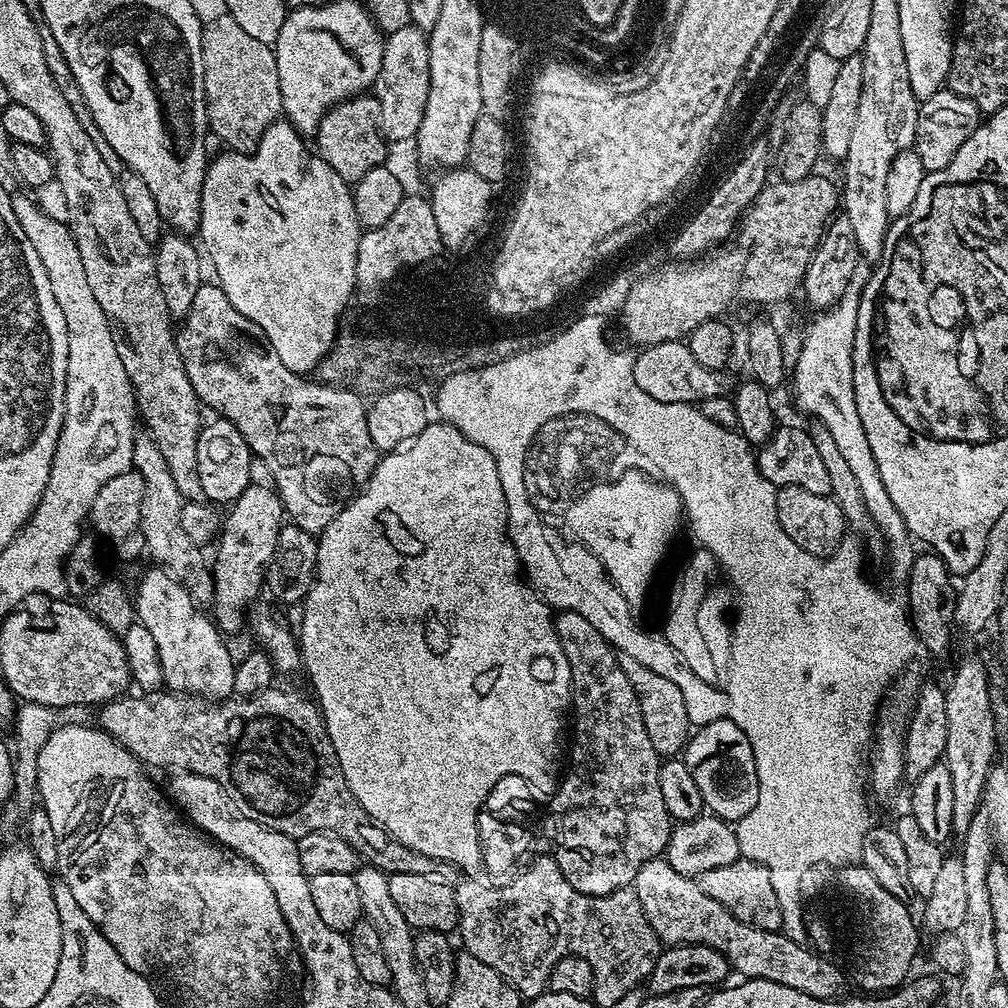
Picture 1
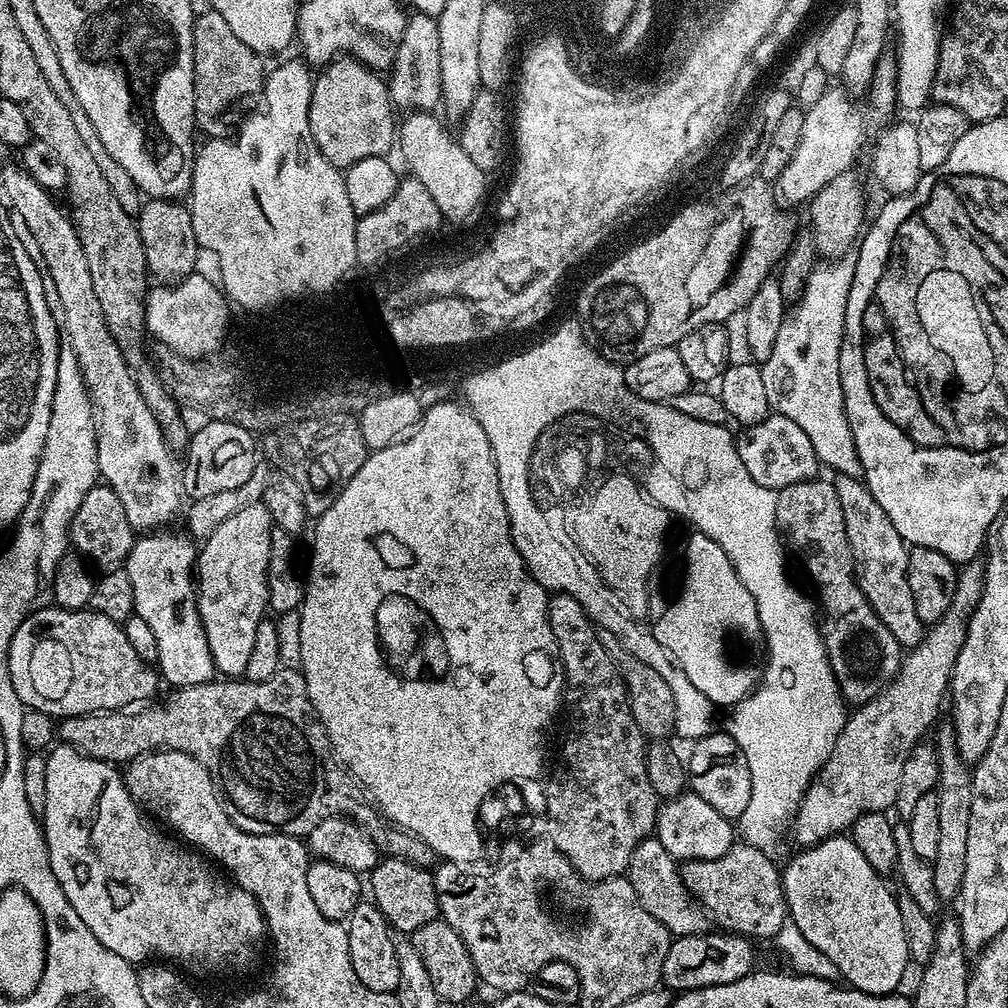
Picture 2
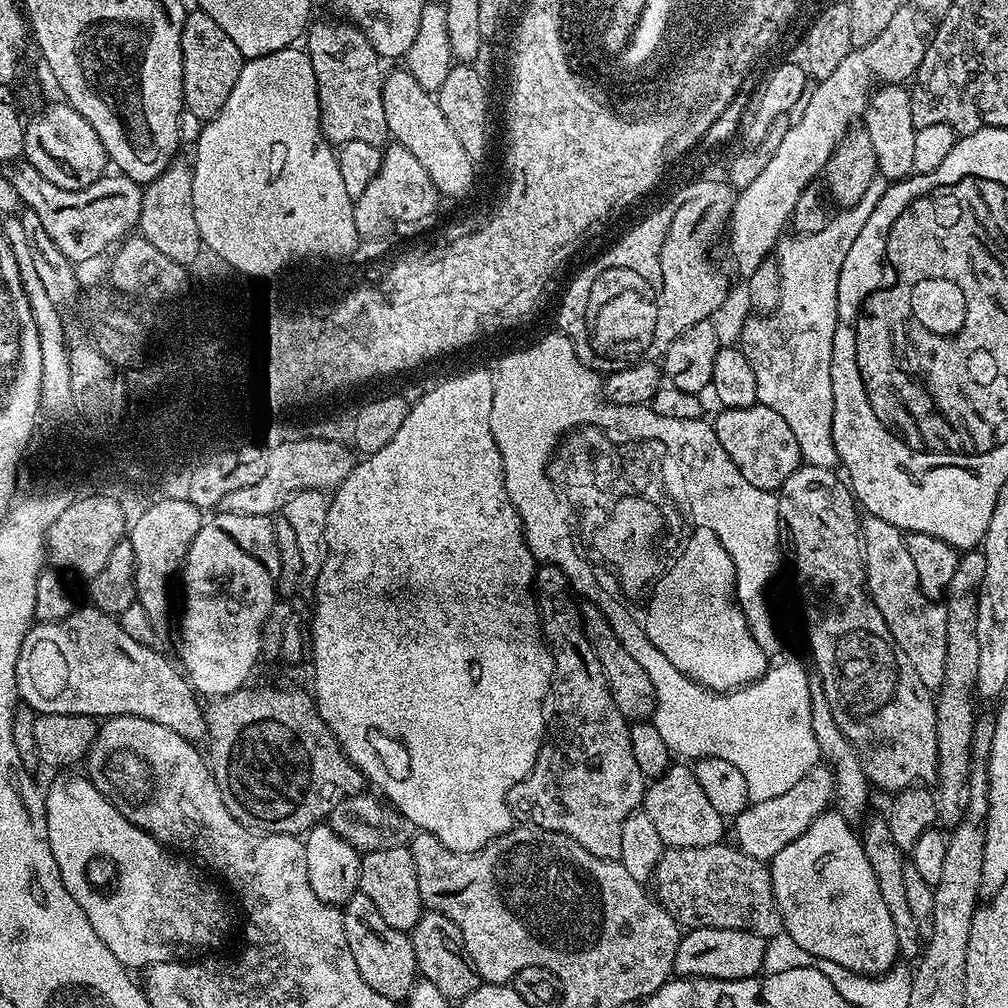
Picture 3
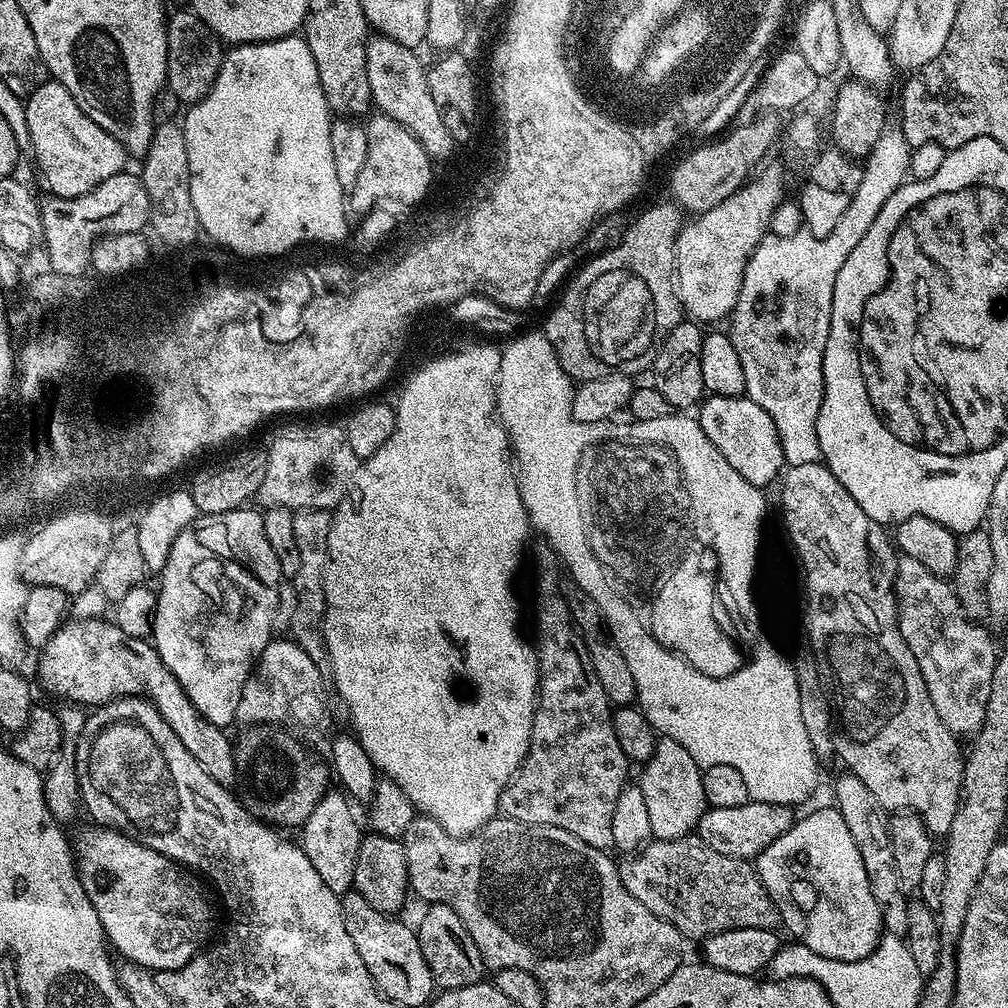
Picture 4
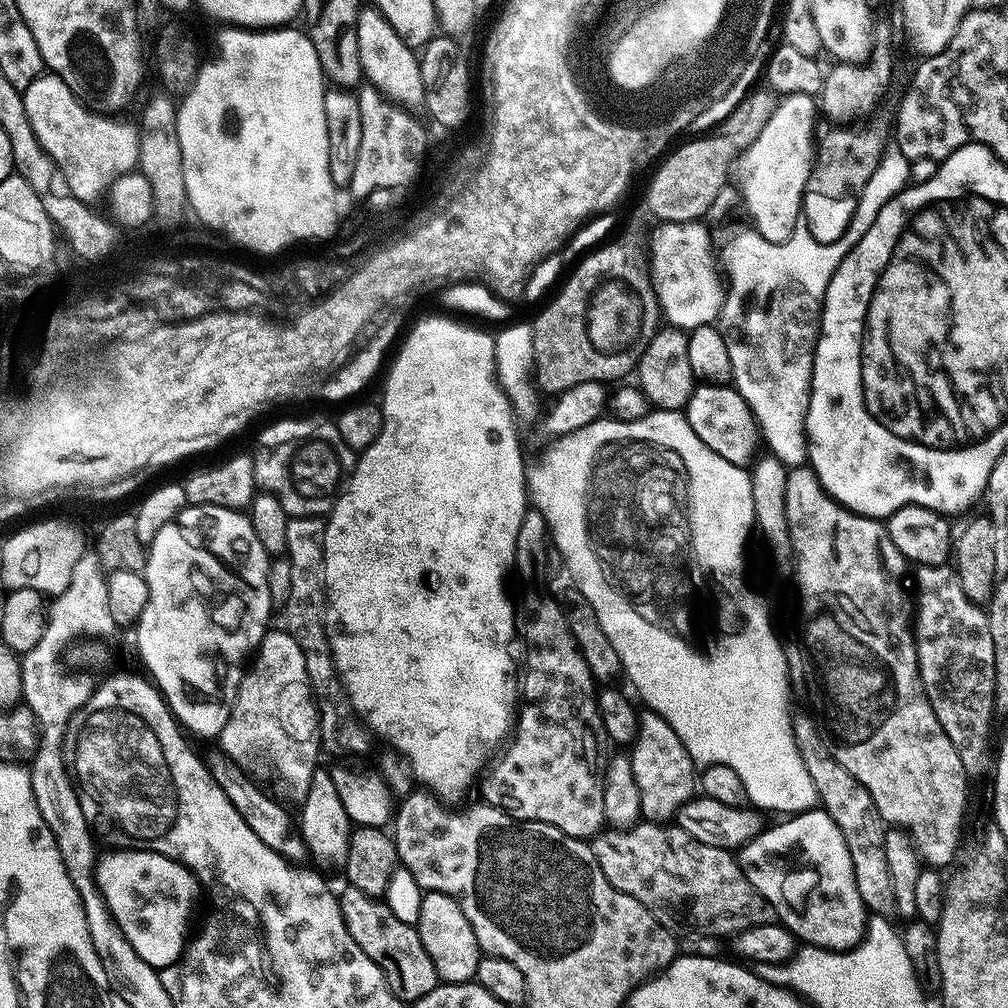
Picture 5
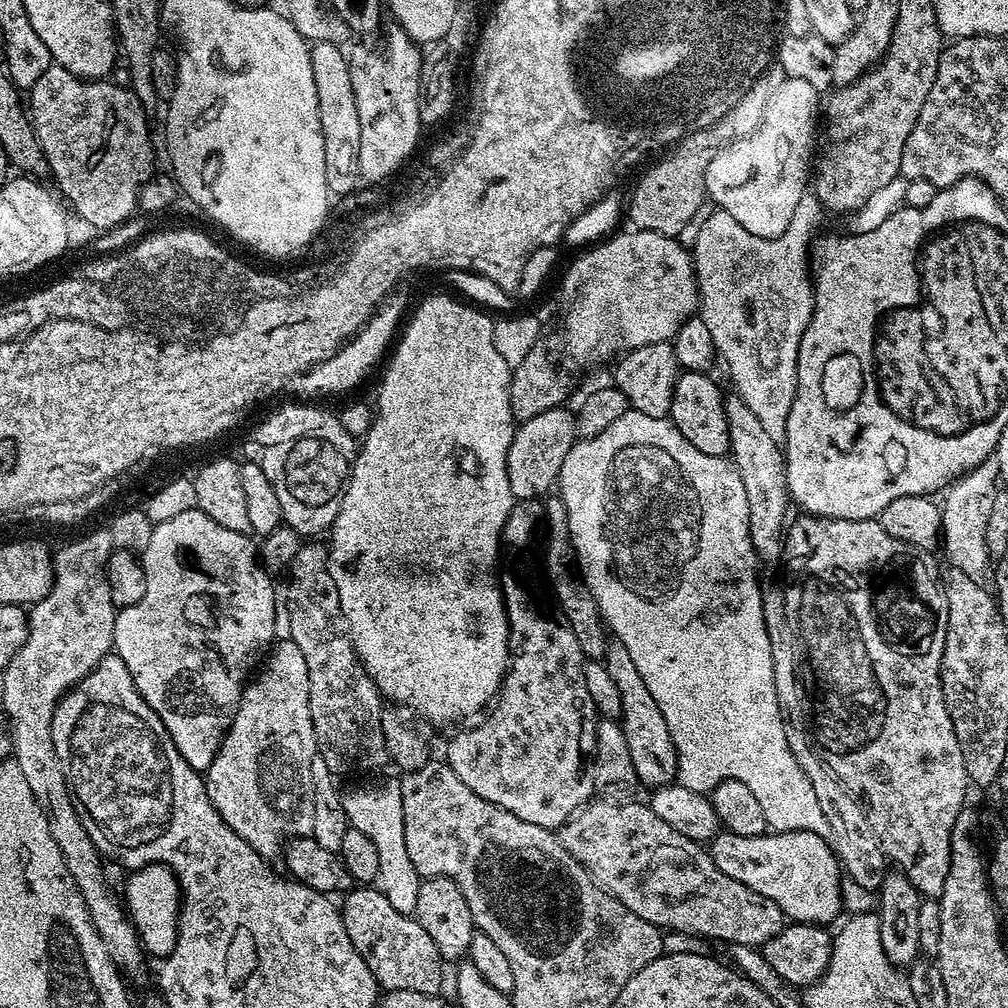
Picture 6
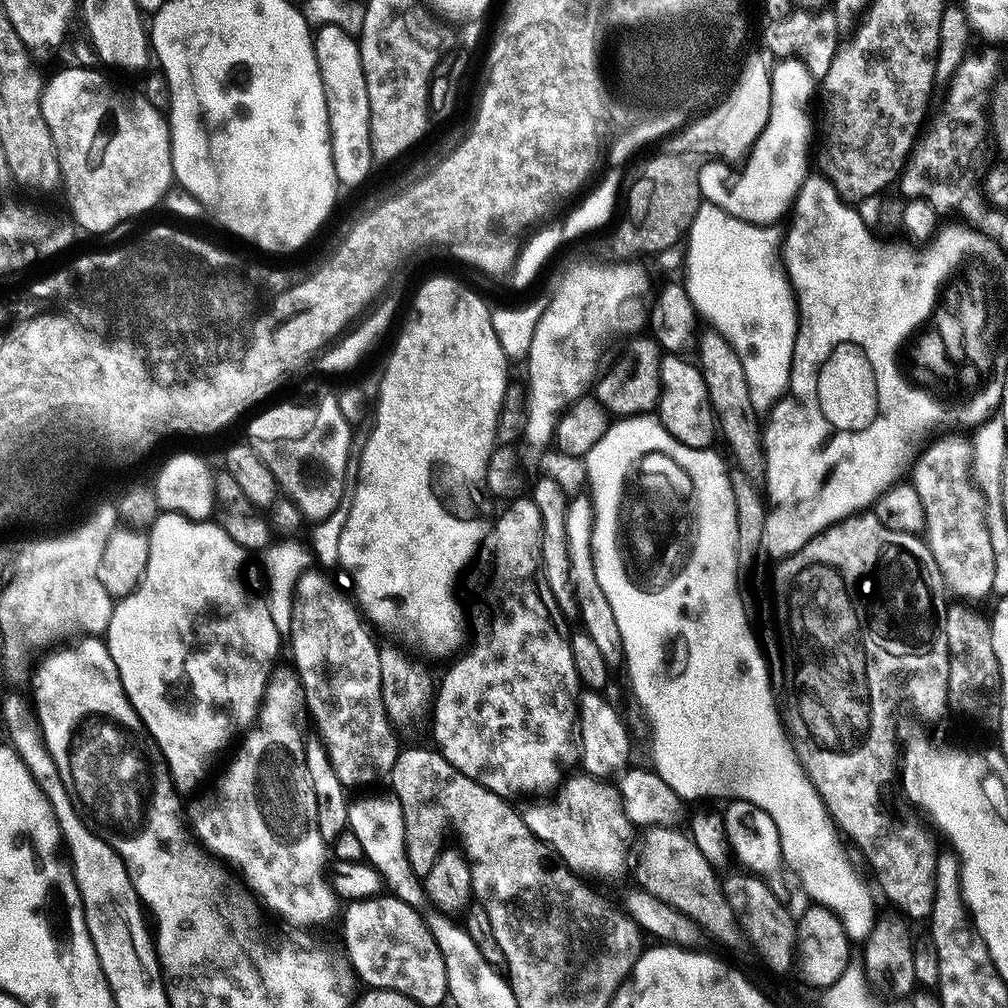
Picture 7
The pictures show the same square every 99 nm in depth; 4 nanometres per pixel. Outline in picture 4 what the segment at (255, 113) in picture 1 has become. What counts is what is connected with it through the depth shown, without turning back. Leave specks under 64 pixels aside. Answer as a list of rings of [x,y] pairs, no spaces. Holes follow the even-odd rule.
[[[191,10],[176,12],[167,17],[168,33],[166,34],[166,74],[167,91],[173,92],[184,106],[197,104],[210,91],[218,74],[220,63],[224,61],[225,49],[219,36],[215,36],[199,16]]]

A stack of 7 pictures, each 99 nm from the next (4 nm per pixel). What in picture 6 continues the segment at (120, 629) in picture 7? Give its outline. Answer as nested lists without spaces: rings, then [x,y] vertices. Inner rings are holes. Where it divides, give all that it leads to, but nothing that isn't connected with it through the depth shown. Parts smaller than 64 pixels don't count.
[[[199,510],[178,514],[178,518],[170,518],[170,522],[155,525],[150,534],[150,546],[146,546],[146,550],[142,554],[144,573],[146,574],[146,594],[142,594],[142,602],[134,602],[134,606],[119,609],[114,622],[112,647],[115,655],[120,656],[122,662],[126,662],[126,666],[134,678],[134,686],[142,694],[145,702],[155,710],[158,718],[162,718],[174,746],[178,746],[178,754],[182,754],[182,758],[186,758],[186,762],[190,762],[192,769],[201,774],[207,773],[208,767],[214,762],[220,744],[224,740],[224,735],[228,733],[228,728],[232,725],[236,705],[240,703],[240,696],[244,693],[245,683],[277,635],[277,633],[275,634],[276,592],[272,589],[274,580],[265,572],[261,564],[257,545],[252,545],[248,539],[249,537],[245,533],[230,530],[226,526],[214,522],[205,512]]]

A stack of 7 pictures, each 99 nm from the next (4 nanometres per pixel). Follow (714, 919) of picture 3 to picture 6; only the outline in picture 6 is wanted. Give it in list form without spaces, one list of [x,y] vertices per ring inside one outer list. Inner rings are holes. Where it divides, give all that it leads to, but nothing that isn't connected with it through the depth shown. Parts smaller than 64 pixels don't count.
[[[593,799],[584,805],[572,819],[558,830],[562,846],[582,862],[582,866],[595,880],[626,910],[646,918],[646,922],[656,925],[661,930],[673,928],[676,932],[689,932],[692,936],[709,936],[712,940],[724,940],[725,945],[745,944],[751,948],[762,946],[774,934],[784,929],[786,917],[778,904],[770,902],[762,894],[750,890],[742,882],[722,874],[712,861],[711,851],[703,843],[686,838],[666,826],[658,814],[647,803],[615,804],[615,799]]]

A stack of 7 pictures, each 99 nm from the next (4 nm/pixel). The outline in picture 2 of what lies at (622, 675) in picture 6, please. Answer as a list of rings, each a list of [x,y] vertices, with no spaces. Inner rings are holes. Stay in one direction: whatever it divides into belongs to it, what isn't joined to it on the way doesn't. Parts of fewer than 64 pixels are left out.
[[[685,790],[682,795],[675,796],[673,800],[665,800],[661,803],[660,813],[656,816],[655,839],[666,846],[666,850],[677,862],[686,860],[713,860],[722,858],[731,850],[734,843],[734,824],[727,820],[718,810],[713,810],[698,794],[691,790]]]

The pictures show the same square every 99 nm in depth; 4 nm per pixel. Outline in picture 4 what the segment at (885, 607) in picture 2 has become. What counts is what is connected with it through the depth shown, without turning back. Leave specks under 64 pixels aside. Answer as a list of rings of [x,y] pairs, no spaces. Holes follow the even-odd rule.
[[[906,555],[897,559],[894,569],[894,591],[896,628],[902,634],[910,654],[914,654],[914,662],[918,662],[922,682],[926,682],[926,690],[930,694],[930,702],[934,702],[934,710],[938,710],[938,718],[942,718],[946,730],[950,730],[958,738],[975,736],[986,714],[986,698],[990,698],[990,678],[994,678],[997,644],[992,642],[992,636],[983,628],[983,623],[970,622],[965,616],[951,583],[945,577],[935,576],[926,570],[922,562],[914,562],[914,558]]]

